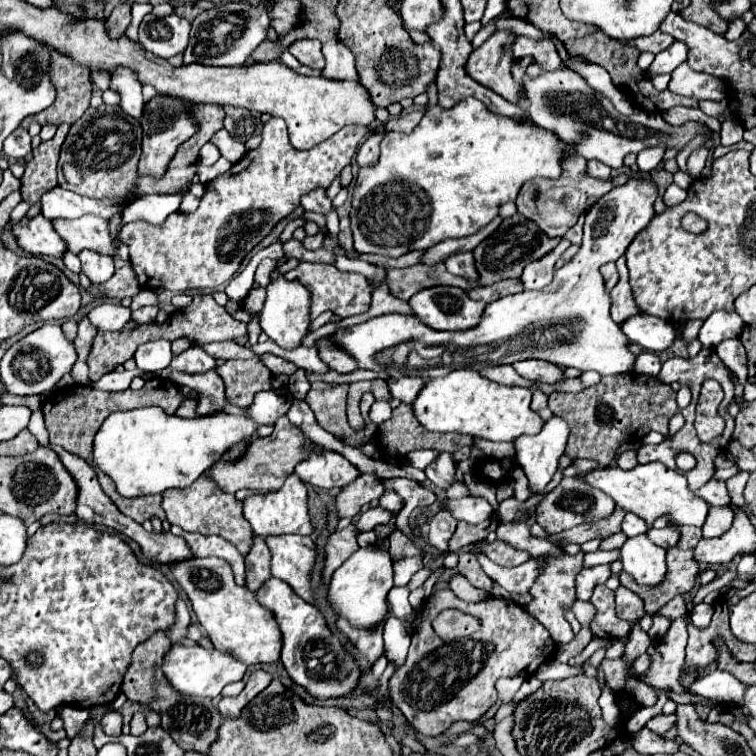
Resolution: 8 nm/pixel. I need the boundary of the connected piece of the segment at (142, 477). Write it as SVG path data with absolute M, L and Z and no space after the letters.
M282 391L256 393L248 415L232 417L216 413L208 417L182 419L168 415L160 407L142 407L108 415L94 439L94 461L116 483L122 497L156 495L166 489L190 487L204 471L208 471L230 447L248 439L264 423L274 423L292 405L292 395Z

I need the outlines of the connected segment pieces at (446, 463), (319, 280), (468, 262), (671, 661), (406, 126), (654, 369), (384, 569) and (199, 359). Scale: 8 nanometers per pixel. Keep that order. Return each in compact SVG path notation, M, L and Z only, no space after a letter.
M438 453L438 457L424 469L426 477L440 489L446 489L454 483L454 471L456 471L456 463L452 461L450 453Z
M302 261L294 271L284 275L286 279L296 279L302 281L312 291L312 307L310 307L310 317L316 319L324 311L332 311L338 317L352 317L366 313L370 307L372 299L372 287L364 275L358 273L344 273L338 271L334 265L324 265L324 263L306 263Z
M470 251L450 255L450 257L444 261L444 265L446 265L446 269L448 269L452 275L460 275L460 277L466 277L466 279L478 277L478 273L476 273L476 269L474 269L474 257L472 257Z
M678 617L668 635L658 641L652 643L648 647L648 655L650 655L650 667L646 673L638 675L640 681L644 681L646 685L652 685L656 689L670 689L676 693L686 693L686 689L678 683L678 673L680 667L684 663L684 651L686 651L686 643L688 643L688 623L686 617Z
M402 111L398 117L390 117L386 123L386 131L400 131L400 133L412 133L414 127L420 123L422 111Z
M646 351L646 353L642 353L642 355L636 357L634 371L638 371L638 373L646 373L646 375L658 375L658 373L660 373L660 367L662 367L662 365L660 365L658 355Z
M380 547L358 549L350 559L344 561L332 575L328 599L340 617L346 617L354 627L374 625L386 617L386 595L392 589L392 559L390 553Z
M192 345L192 347L186 349L184 353L176 355L176 357L172 359L170 367L164 369L164 371L160 371L158 375L160 375L160 377L166 377L166 373L170 373L170 371L174 371L174 369L184 371L184 373L206 373L206 371L210 371L210 369L214 369L214 367L216 367L216 359L210 357L204 349L198 349L198 347Z

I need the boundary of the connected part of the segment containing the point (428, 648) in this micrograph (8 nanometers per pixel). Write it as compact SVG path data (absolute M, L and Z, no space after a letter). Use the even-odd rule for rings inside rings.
M450 589L434 591L432 597L424 603L424 619L418 631L412 635L412 645L410 645L406 663L400 669L396 669L394 675L390 677L388 695L416 731L420 731L422 735L442 735L456 721L474 723L482 715L486 715L486 711L498 699L494 685L500 677L514 677L514 675L530 677L542 661L550 659L550 655L544 657L548 641L550 641L550 633L532 615L528 615L518 603L510 599L488 597L486 601L480 601L480 603L468 603L468 601L458 599ZM444 609L458 609L462 613L470 613L472 617L480 619L480 629L462 641L454 641L454 643L442 641L434 633L432 621Z

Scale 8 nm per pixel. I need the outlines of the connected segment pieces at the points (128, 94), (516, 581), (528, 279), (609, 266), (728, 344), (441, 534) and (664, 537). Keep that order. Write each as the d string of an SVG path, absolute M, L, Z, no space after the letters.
M114 67L114 71L110 73L110 89L120 95L120 107L128 115L136 119L142 115L142 109L144 109L142 85L138 81L138 75L132 69Z
M478 557L484 573L494 581L498 583L500 587L504 587L508 593L526 593L530 589L530 585L534 583L534 577L538 577L538 569L540 569L540 561L542 557L538 559L530 559L526 561L524 565L518 565L518 567L501 567L495 563L492 563L490 559L486 557Z
M552 253L542 257L538 263L530 263L522 277L520 277L524 289L542 289L552 281Z
M606 263L602 267L602 275L604 275L604 281L606 281L606 289L610 291L616 283L618 283L618 269L616 269L616 263Z
M726 339L716 347L718 357L736 373L739 382L746 385L748 381L746 351L738 339Z
M438 511L430 519L430 535L428 535L428 539L436 549L446 549L448 539L452 537L454 531L456 531L456 519L448 511Z
M664 527L664 529L648 529L646 535L650 537L650 541L654 541L656 545L660 545L662 549L670 549L678 543L678 537L680 537L680 529L676 527Z

